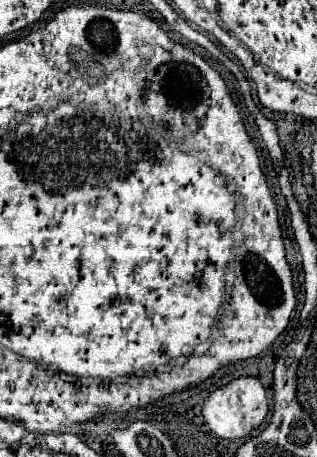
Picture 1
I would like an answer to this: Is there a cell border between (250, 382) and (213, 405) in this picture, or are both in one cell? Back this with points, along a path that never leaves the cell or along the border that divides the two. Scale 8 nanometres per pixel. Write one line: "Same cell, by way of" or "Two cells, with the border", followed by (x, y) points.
Same cell, by way of (213, 404)

